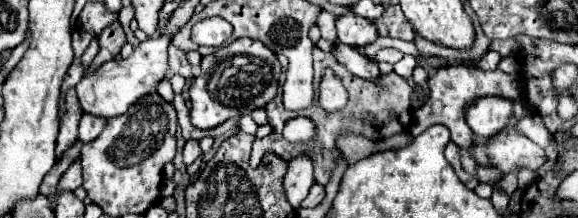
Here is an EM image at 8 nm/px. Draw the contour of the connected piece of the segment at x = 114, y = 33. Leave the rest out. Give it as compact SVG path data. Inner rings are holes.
M114 22L112 26L108 26L100 36L98 36L98 42L100 42L100 52L96 54L96 58L92 60L92 66L90 70L86 70L86 74L92 74L100 68L102 62L114 58L120 54L120 48L122 44L126 42L126 34L124 34L124 28L120 26L120 22Z

